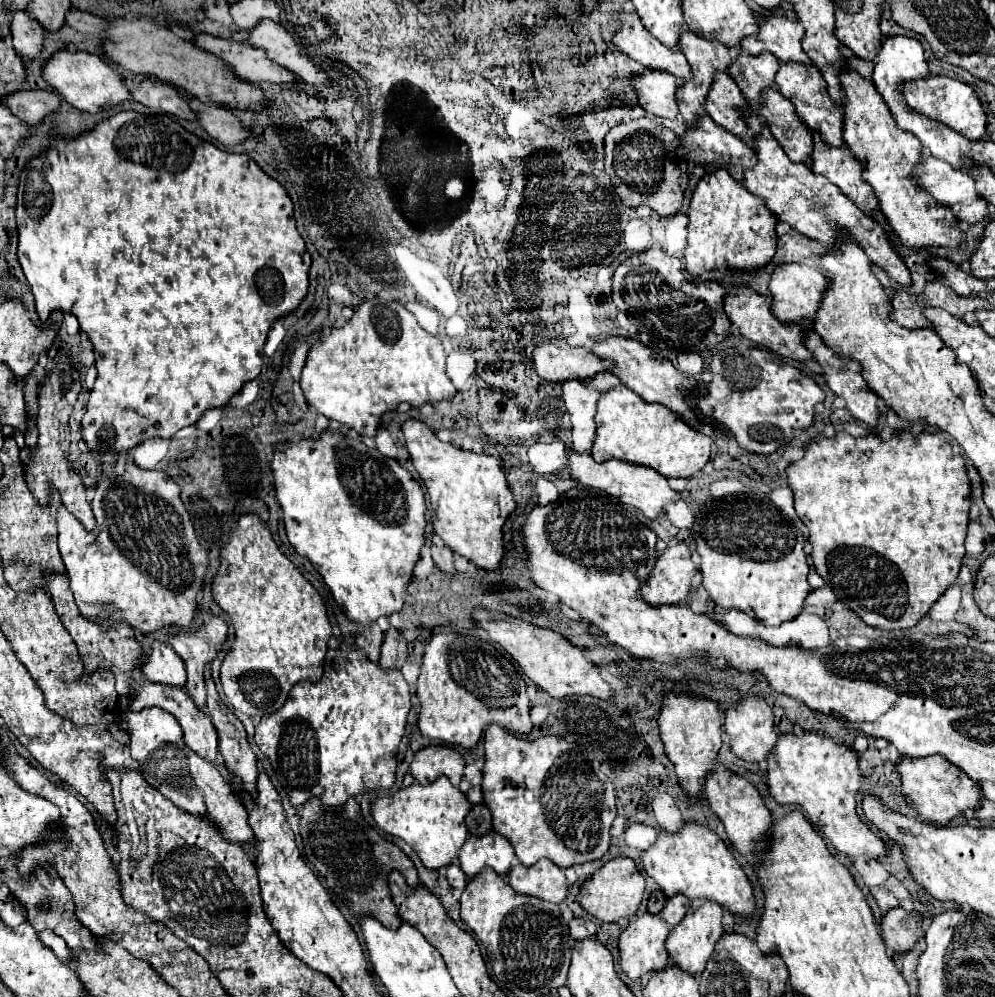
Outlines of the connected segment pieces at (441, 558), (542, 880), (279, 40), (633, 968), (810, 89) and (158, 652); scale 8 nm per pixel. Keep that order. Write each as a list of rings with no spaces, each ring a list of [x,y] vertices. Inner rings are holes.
[[[433,547],[433,561],[435,561],[435,565],[443,571],[443,573],[455,573],[455,565],[453,565],[453,551],[449,549],[449,547],[443,547],[443,549],[439,549],[439,547]]]
[[[541,859],[531,867],[525,867],[521,863],[515,865],[509,871],[507,881],[521,895],[541,897],[543,901],[551,901],[557,905],[563,903],[569,889],[565,873],[549,859]]]
[[[265,19],[261,21],[261,25],[257,25],[257,29],[249,31],[247,41],[249,45],[267,49],[273,61],[285,65],[287,69],[293,69],[305,83],[331,85],[329,73],[325,73],[311,61],[311,57],[303,51],[301,41],[295,35],[291,35],[283,25]]]
[[[645,913],[631,919],[627,929],[619,937],[619,965],[623,973],[629,979],[637,981],[647,973],[665,969],[669,965],[669,955],[663,947],[667,935],[669,927],[665,925],[665,921],[661,921],[659,915]]]
[[[781,63],[779,73],[777,73],[777,85],[779,85],[779,91],[795,105],[797,115],[809,125],[809,129],[817,131],[827,145],[831,145],[831,147],[843,147],[845,145],[845,139],[843,139],[843,109],[833,105],[833,101],[829,101],[829,95],[827,95],[827,89],[825,89],[825,79],[815,67],[783,65]]]
[[[155,641],[151,647],[151,655],[147,657],[143,665],[143,675],[151,683],[161,683],[169,687],[185,687],[187,675],[185,675],[185,665],[177,653],[167,643]]]

